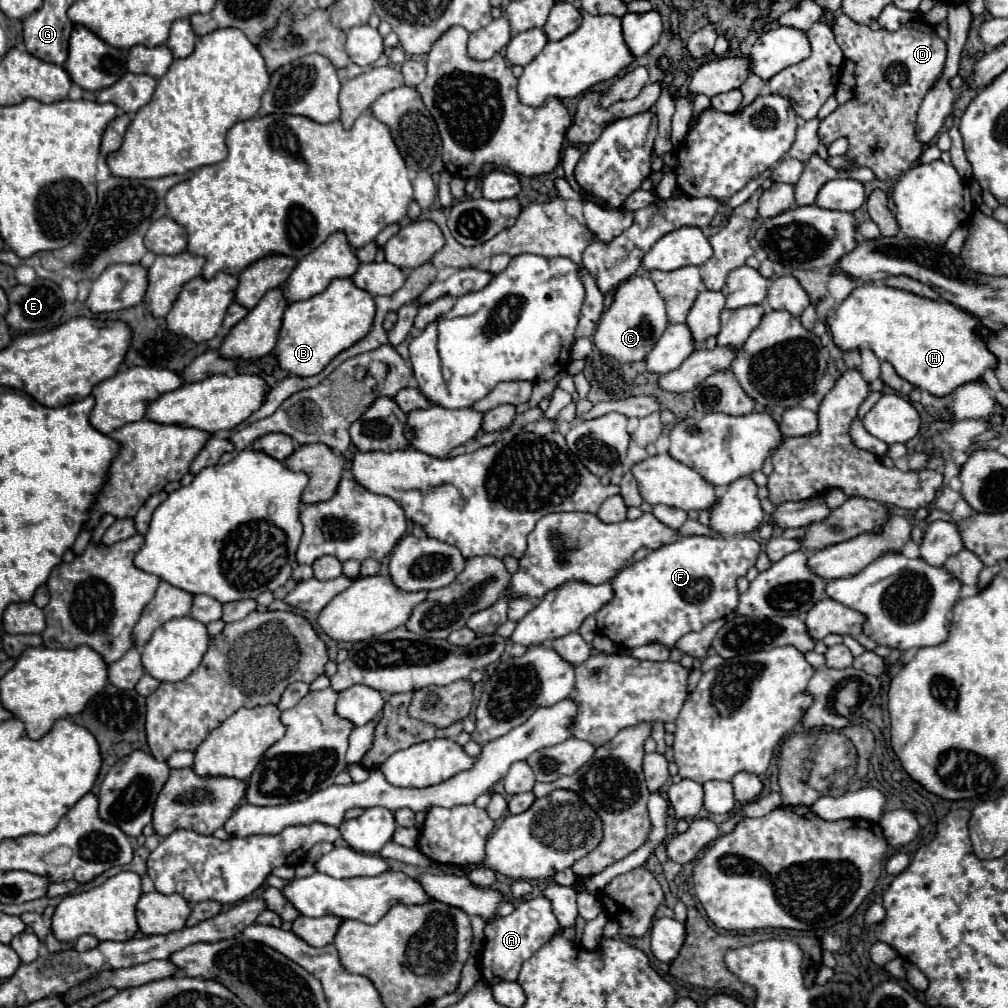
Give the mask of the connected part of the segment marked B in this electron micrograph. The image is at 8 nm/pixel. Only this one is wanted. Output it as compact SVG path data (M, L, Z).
M350 277L334 279L322 293L304 301L290 303L284 313L282 333L276 345L280 367L300 377L320 373L340 351L352 347L370 333L374 315L374 297L368 291L356 287Z

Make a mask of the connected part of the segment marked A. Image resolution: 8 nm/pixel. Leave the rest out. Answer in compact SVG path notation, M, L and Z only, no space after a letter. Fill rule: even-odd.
M546 897L522 901L510 915L488 921L484 927L486 939L482 949L482 977L490 985L498 981L514 981L520 973L522 963L530 959L540 947L544 947L558 931L558 919L554 917L552 903Z

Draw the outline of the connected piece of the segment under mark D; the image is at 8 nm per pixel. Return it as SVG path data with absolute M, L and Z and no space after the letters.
M840 15L834 21L834 35L836 43L840 45L842 53L846 59L856 63L856 87L854 87L854 97L840 105L834 113L830 113L824 121L820 121L818 127L818 137L820 141L828 147L832 141L838 137L846 137L850 147L848 147L848 159L852 159L858 167L868 167L880 181L890 181L898 179L902 173L906 173L912 163L918 161L922 153L922 145L914 139L914 123L916 123L916 111L928 93L928 89L934 87L934 83L940 79L946 63L946 43L944 39L938 37L934 27L926 23L924 19L912 19L906 25L902 25L898 31L886 31L878 29L872 31L868 25L854 23L848 15Z

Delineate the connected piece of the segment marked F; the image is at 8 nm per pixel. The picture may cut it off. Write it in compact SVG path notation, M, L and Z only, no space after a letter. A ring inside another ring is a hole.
M684 535L684 537L680 537L676 543L664 545L664 547L660 547L660 549L648 553L642 561L636 561L634 565L624 567L624 569L614 577L614 581L612 581L614 599L612 599L610 603L606 603L606 605L594 615L596 621L598 621L598 633L610 637L618 647L628 647L628 649L632 649L632 647L640 647L640 645L648 645L648 643L654 643L654 641L656 641L656 643L662 643L662 645L666 645L666 647L672 649L672 647L674 647L674 641L678 641L678 637L682 637L682 635L686 635L686 633L690 633L690 631L702 631L710 621L722 619L726 613L730 613L730 611L734 611L734 609L738 607L738 595L740 595L740 593L738 593L736 581L738 581L738 577L744 577L750 567L756 565L756 559L758 559L758 553L760 553L760 551L762 551L762 549L758 547L758 541L754 541L752 537L702 537L702 535Z

